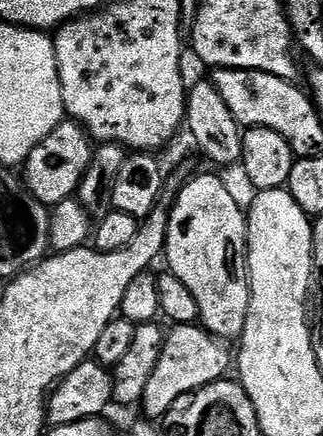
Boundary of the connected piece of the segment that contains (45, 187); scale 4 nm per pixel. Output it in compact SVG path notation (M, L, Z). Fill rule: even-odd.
M72 121L61 122L44 141L35 145L35 149L31 149L23 164L24 187L50 209L62 203L64 199L74 198L77 187L91 165L94 150L94 140L89 138L89 132L81 124Z

